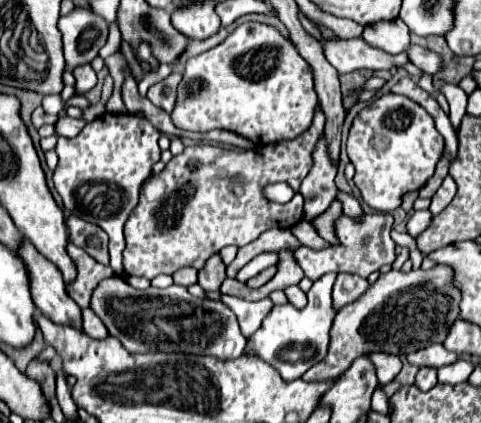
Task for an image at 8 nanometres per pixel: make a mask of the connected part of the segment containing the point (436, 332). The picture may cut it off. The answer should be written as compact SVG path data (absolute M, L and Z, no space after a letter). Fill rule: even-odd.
M435 266L431 270L411 270L409 274L401 270L391 270L381 274L375 284L371 284L365 294L339 310L333 330L331 330L331 350L325 362L309 368L303 374L307 382L327 382L337 378L349 368L349 362L357 354L387 352L405 354L405 326L407 326L407 354L427 348L431 344L443 342L449 334L451 324L457 320L457 290L449 282L449 266Z

